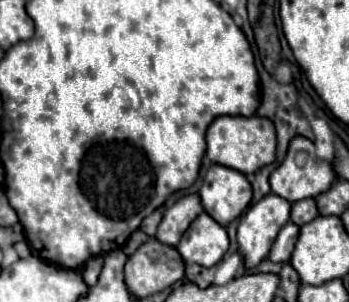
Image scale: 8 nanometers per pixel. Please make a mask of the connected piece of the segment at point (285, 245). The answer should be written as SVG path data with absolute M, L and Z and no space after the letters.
M287 223L279 231L279 235L277 235L277 239L275 239L275 243L273 243L271 251L269 251L269 261L287 263L289 257L291 257L293 247L295 247L297 235L299 235L299 227L295 227L295 223Z

